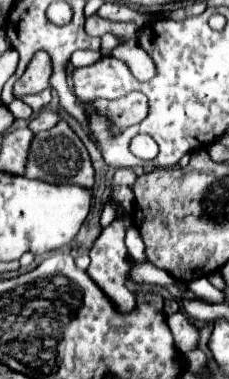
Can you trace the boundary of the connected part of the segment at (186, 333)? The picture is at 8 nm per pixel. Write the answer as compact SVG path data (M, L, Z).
M178 311L178 313L168 315L168 327L174 335L174 341L176 341L176 347L180 349L180 353L188 353L198 347L198 339L200 339L198 327L190 321L190 317L186 313Z

